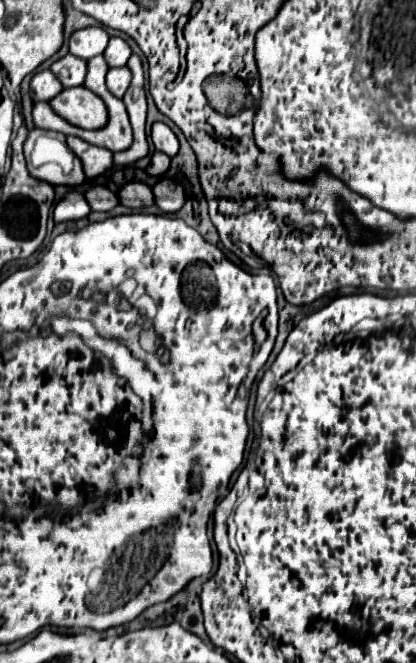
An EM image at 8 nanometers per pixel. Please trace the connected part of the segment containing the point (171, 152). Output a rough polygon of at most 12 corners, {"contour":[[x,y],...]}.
{"contour":[[155,122],[151,140],[155,150],[175,156],[179,140],[173,130]]}

